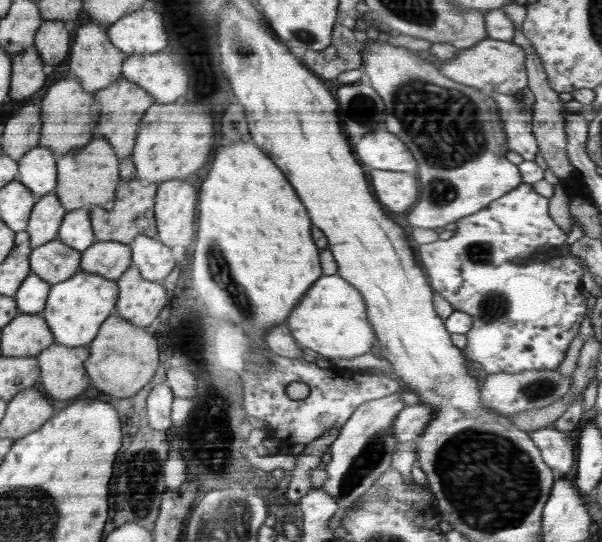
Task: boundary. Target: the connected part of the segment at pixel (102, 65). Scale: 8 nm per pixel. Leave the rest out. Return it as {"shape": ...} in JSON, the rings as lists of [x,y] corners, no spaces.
{"shape":[[[91,20],[80,26],[76,32],[73,50],[70,51],[69,72],[78,77],[84,91],[95,93],[120,79],[122,64],[124,64],[126,57],[124,51],[112,44],[110,37],[106,34],[106,29]]]}

